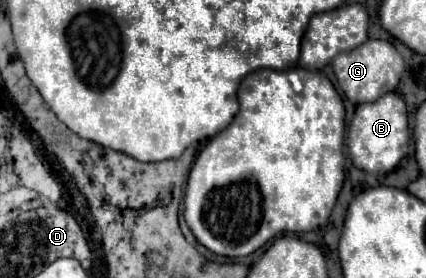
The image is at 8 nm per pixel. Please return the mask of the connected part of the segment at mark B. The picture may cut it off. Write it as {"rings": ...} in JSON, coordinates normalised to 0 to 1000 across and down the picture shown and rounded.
{"rings":[[[908,335],[876,371],[838,378],[815,471],[815,536],[829,594],[864,622],[904,626],[927,612],[960,529],[960,428],[951,363],[932,335]]]}

